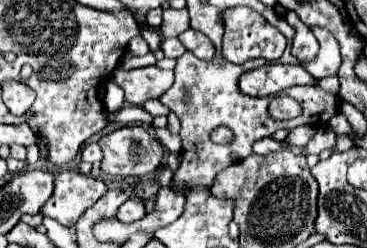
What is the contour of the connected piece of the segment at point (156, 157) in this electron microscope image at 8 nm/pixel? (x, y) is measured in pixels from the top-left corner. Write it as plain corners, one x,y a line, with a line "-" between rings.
127,125
127,127
121,127
121,129
109,133
109,135
103,135
97,141
97,145
103,149
101,171
107,175
121,175
121,177
149,175
155,169
159,169
159,165
163,163
163,157
165,157
163,145
159,141
153,141
149,131
141,125

